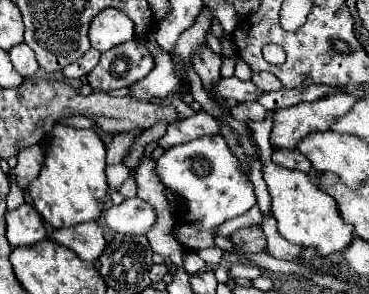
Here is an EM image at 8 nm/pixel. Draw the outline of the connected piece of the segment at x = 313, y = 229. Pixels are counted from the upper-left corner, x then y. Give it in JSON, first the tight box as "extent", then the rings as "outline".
{"extent":[245,111,353,255],"outline":[[[267,111],[263,121],[245,121],[253,129],[253,139],[257,141],[261,149],[261,161],[263,161],[263,177],[269,187],[271,195],[271,211],[277,219],[279,233],[297,245],[315,247],[321,255],[331,255],[337,251],[343,251],[351,239],[353,239],[353,227],[345,223],[337,213],[337,203],[333,203],[333,197],[329,197],[325,191],[321,191],[317,185],[311,183],[307,173],[303,171],[291,171],[285,167],[279,167],[269,157],[269,133],[273,125],[273,111]]]}

